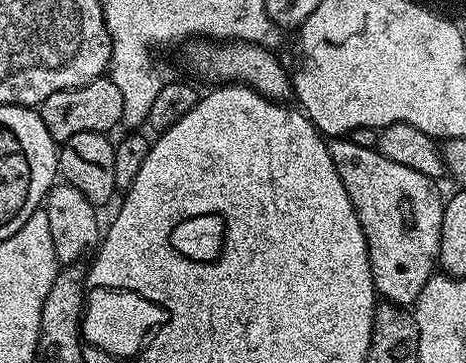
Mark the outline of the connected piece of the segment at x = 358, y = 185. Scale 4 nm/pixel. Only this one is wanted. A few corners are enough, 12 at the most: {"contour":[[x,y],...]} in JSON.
{"contour":[[349,139],[328,150],[377,294],[415,306],[440,255],[437,182]]}

